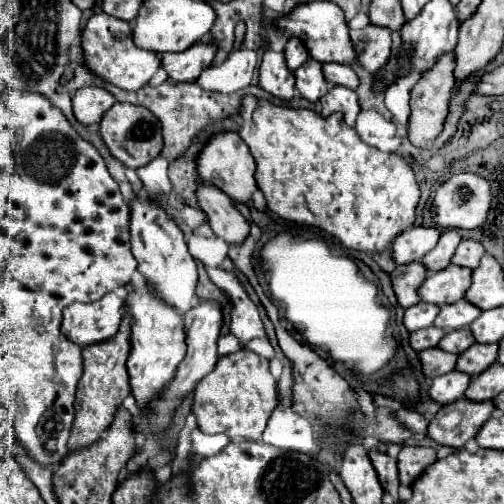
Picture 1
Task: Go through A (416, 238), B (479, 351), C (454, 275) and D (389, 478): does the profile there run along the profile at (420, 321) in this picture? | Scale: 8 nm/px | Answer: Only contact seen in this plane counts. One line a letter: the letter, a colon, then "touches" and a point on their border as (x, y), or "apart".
A: apart
B: apart
C: touches (431, 302)
D: apart

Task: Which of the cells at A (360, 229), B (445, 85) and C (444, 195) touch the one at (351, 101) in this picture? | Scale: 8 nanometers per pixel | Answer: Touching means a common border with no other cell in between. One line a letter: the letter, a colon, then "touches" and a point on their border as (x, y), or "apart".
A: touches (334, 113)
B: apart
C: apart

